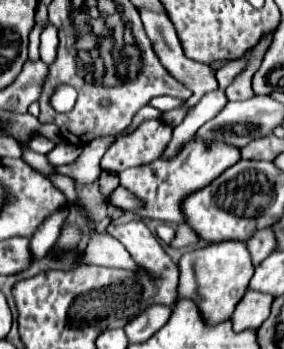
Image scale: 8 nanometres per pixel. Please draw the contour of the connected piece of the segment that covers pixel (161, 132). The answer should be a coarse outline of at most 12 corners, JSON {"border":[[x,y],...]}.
{"border":[[143,122],[119,138],[101,168],[123,172],[149,164],[165,152],[171,128]]}

